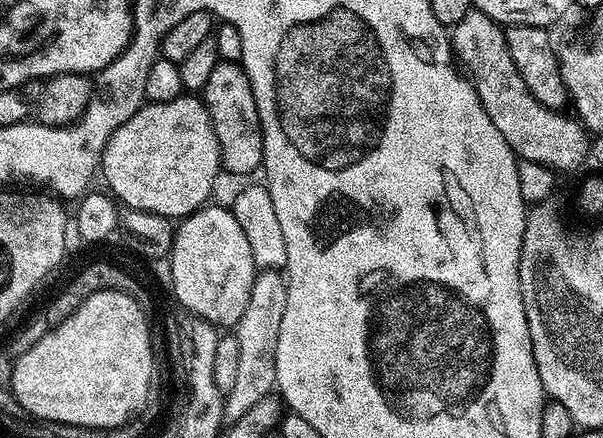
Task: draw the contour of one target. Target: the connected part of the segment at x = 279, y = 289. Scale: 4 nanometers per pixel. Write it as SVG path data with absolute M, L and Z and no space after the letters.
M277 270L257 272L254 287L250 287L250 303L246 303L246 311L242 311L242 319L234 327L234 336L238 339L238 372L234 378L234 387L230 387L224 398L225 422L242 419L242 415L246 415L254 403L273 396L276 389L278 331L282 331L287 290L288 282Z

